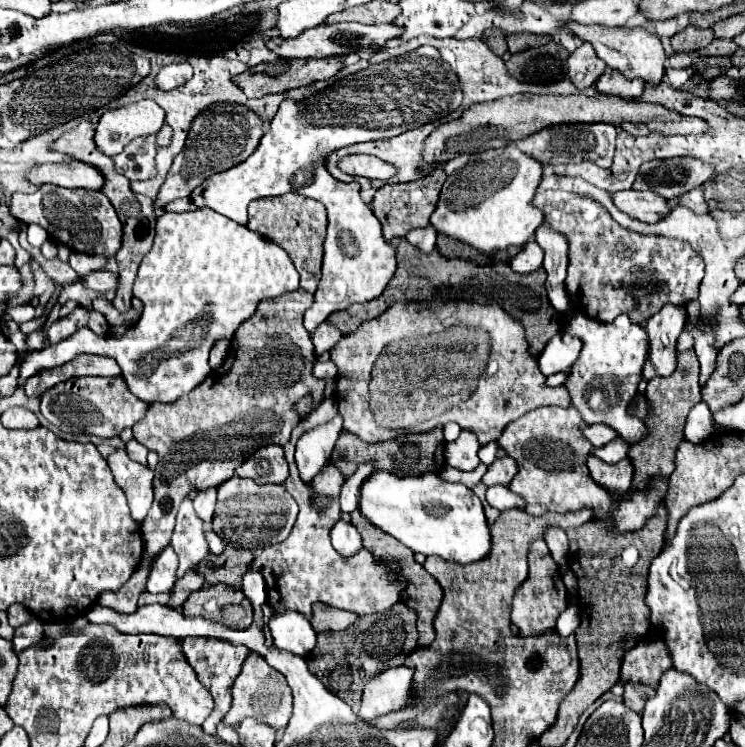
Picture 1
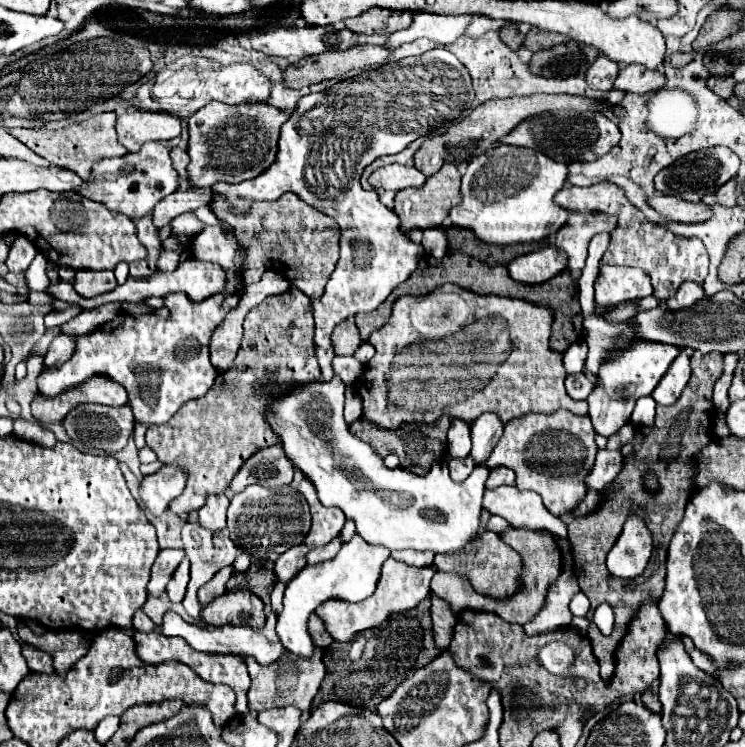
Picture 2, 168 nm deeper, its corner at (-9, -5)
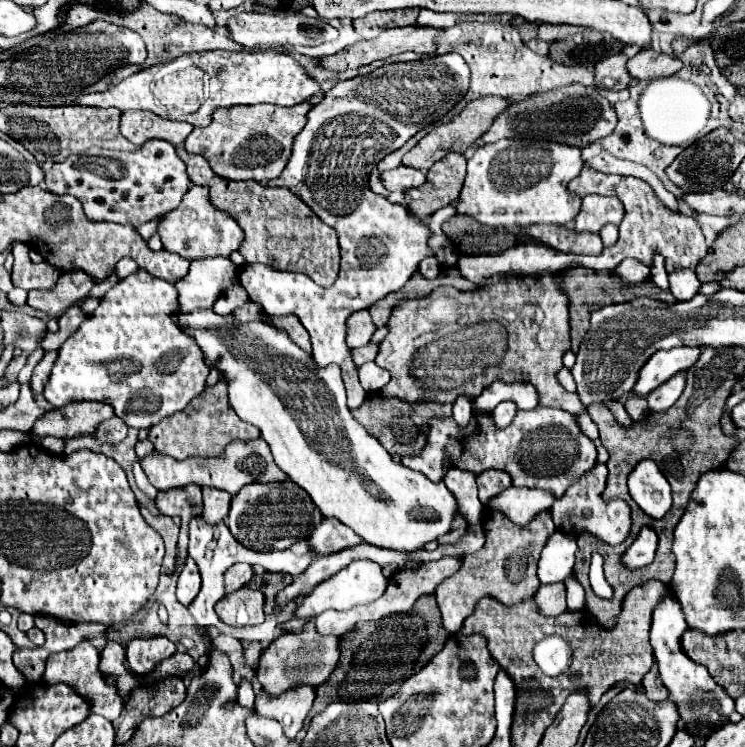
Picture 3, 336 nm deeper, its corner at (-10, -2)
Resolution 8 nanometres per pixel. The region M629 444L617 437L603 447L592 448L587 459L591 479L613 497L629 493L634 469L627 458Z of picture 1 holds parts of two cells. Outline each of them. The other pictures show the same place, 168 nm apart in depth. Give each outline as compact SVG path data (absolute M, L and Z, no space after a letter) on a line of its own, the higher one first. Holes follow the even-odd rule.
M617 437L603 447L592 448L592 455L601 460L601 462L612 465L626 459L628 450L629 444L621 437Z
M589 455L587 467L591 479L596 481L604 490L609 491L613 497L629 493L634 469L628 458L608 465L594 455Z

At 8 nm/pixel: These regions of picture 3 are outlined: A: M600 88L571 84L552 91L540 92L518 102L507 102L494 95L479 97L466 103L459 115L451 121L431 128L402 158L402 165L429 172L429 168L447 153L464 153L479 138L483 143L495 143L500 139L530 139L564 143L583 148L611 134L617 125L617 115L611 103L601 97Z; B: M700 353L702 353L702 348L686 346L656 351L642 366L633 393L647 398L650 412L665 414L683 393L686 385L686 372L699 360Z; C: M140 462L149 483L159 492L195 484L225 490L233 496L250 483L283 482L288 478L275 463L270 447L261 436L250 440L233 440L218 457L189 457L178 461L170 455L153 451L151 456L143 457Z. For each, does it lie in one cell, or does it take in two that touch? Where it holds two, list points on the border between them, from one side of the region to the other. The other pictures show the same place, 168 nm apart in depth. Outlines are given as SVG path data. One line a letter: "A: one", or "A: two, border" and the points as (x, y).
A: two, border (510, 102), (492, 121), (490, 127), (479, 137)
B: two, border (685, 372), (676, 372), (659, 384), (647, 397)
C: one

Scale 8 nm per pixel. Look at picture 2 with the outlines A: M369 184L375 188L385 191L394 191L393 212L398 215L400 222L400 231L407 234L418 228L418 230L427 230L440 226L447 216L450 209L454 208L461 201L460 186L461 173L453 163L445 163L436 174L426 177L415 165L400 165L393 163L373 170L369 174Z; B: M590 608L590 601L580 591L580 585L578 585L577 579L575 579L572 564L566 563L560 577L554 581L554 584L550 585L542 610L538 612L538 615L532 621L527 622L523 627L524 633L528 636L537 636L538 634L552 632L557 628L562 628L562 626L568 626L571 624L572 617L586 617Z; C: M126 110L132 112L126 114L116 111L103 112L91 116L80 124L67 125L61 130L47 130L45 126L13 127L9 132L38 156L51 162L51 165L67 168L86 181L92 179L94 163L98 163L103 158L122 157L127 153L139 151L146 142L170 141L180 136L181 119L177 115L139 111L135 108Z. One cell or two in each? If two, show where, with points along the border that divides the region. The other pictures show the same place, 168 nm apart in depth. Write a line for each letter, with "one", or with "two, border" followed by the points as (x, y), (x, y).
A: two, border (427, 177), (420, 185), (404, 187), (396, 193)
B: two, border (579, 591), (571, 598), (568, 604), (573, 616)
C: two, border (118, 113), (114, 123), (116, 138), (127, 152)

